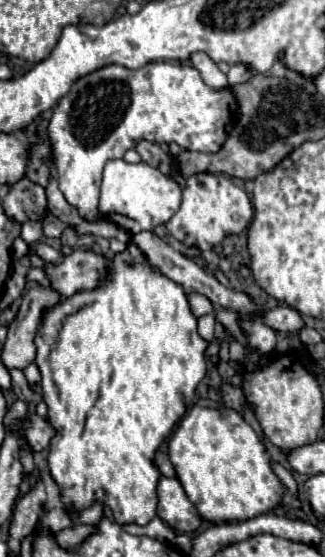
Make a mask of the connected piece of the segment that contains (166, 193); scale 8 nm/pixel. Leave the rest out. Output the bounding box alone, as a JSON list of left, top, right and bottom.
[98,159,180,233]

